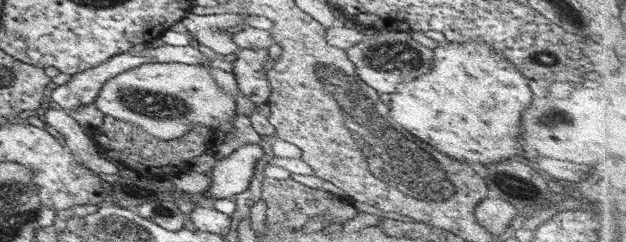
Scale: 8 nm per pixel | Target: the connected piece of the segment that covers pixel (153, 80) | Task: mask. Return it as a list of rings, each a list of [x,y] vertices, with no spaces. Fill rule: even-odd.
[[[151,62],[129,68],[106,80],[92,103],[104,115],[143,128],[161,140],[171,140],[189,132],[189,123],[201,123],[212,130],[217,130],[215,127],[219,122],[233,125],[236,115],[234,96],[224,92],[210,72],[199,64]]]

